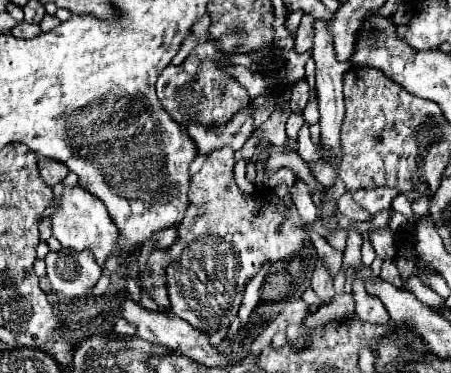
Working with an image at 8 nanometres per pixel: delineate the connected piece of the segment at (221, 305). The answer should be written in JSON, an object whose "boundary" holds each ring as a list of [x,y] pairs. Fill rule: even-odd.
{"boundary":[[[222,147],[208,155],[204,167],[192,177],[190,183],[190,207],[186,211],[186,217],[182,225],[178,225],[180,239],[170,247],[170,269],[168,275],[168,293],[170,293],[170,305],[172,315],[188,321],[194,329],[200,329],[208,335],[216,333],[220,327],[226,327],[234,321],[238,315],[238,307],[246,289],[246,283],[260,271],[262,263],[266,259],[272,261],[270,275],[266,279],[266,295],[272,301],[282,299],[300,299],[300,295],[310,287],[310,277],[316,267],[316,249],[308,237],[308,233],[302,229],[302,219],[296,213],[296,207],[286,211],[284,203],[280,201],[274,205],[270,199],[260,199],[260,195],[254,195],[252,199],[246,199],[236,181],[234,175],[230,175],[230,149]],[[198,211],[204,211],[202,217],[196,217]]]}

